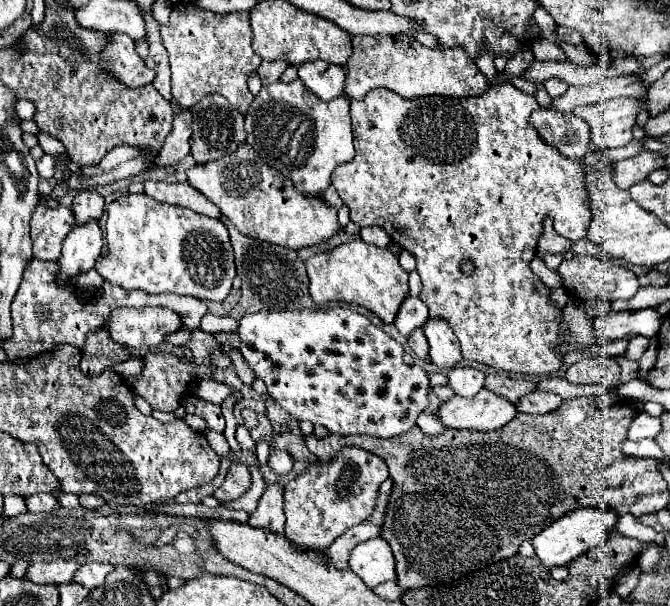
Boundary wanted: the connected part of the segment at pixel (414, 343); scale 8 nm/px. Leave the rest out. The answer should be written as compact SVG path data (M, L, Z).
M417 328L407 340L409 340L411 350L413 350L421 360L429 360L429 344L427 344L427 338L425 338L425 334L423 334L421 328Z

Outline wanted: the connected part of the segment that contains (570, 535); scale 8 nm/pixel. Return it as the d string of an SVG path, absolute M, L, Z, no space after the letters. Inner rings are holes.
M579 508L573 512L567 512L565 516L561 516L559 520L555 520L549 528L545 528L543 532L539 532L531 544L535 548L535 556L539 558L539 562L545 568L553 568L553 566L567 566L571 560L575 560L577 556L585 554L587 550L591 550L593 546L601 544L605 540L605 536L609 532L615 530L617 524L617 514L611 510L599 510L599 508Z

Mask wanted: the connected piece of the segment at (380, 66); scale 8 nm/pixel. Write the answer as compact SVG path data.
M353 36L353 56L347 62L343 96L363 100L373 88L387 88L405 100L419 96L467 98L485 94L487 80L463 48L431 50L409 36Z

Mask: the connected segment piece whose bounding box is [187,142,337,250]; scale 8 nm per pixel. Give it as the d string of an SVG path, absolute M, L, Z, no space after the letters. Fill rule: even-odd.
M245 142L229 156L189 168L187 182L219 206L223 216L227 216L239 232L251 238L299 250L327 242L337 232L335 208L327 206L317 196L307 196L295 190L287 178L271 170Z

